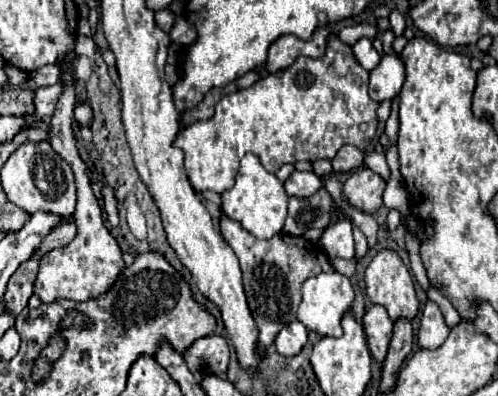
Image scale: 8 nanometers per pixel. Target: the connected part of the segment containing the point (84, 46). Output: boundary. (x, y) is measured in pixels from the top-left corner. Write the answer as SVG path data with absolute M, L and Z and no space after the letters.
M78 35L75 41L75 52L79 55L91 57L96 51L97 46L92 37Z

